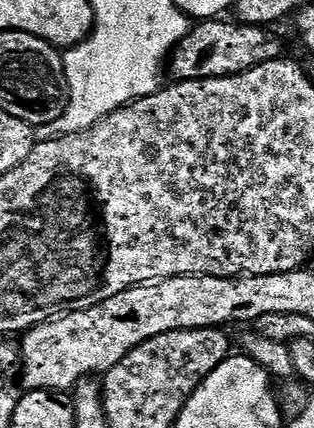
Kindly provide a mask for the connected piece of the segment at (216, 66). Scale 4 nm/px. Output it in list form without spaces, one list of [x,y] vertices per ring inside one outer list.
[[[215,17],[195,22],[191,26],[189,33],[178,42],[168,60],[169,74],[171,71],[175,80],[219,79],[239,75],[273,59],[283,58],[282,39],[274,32],[277,30],[269,26],[253,27],[237,21],[225,23],[224,20]]]

